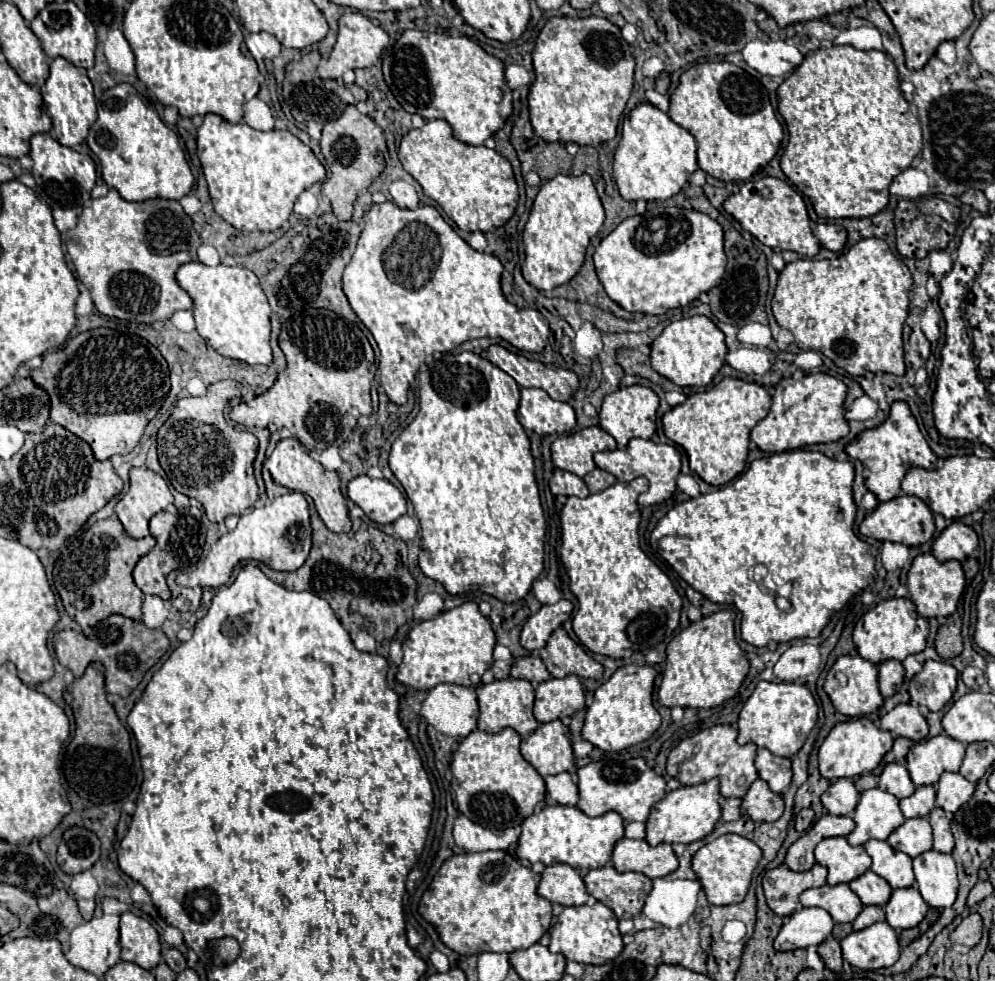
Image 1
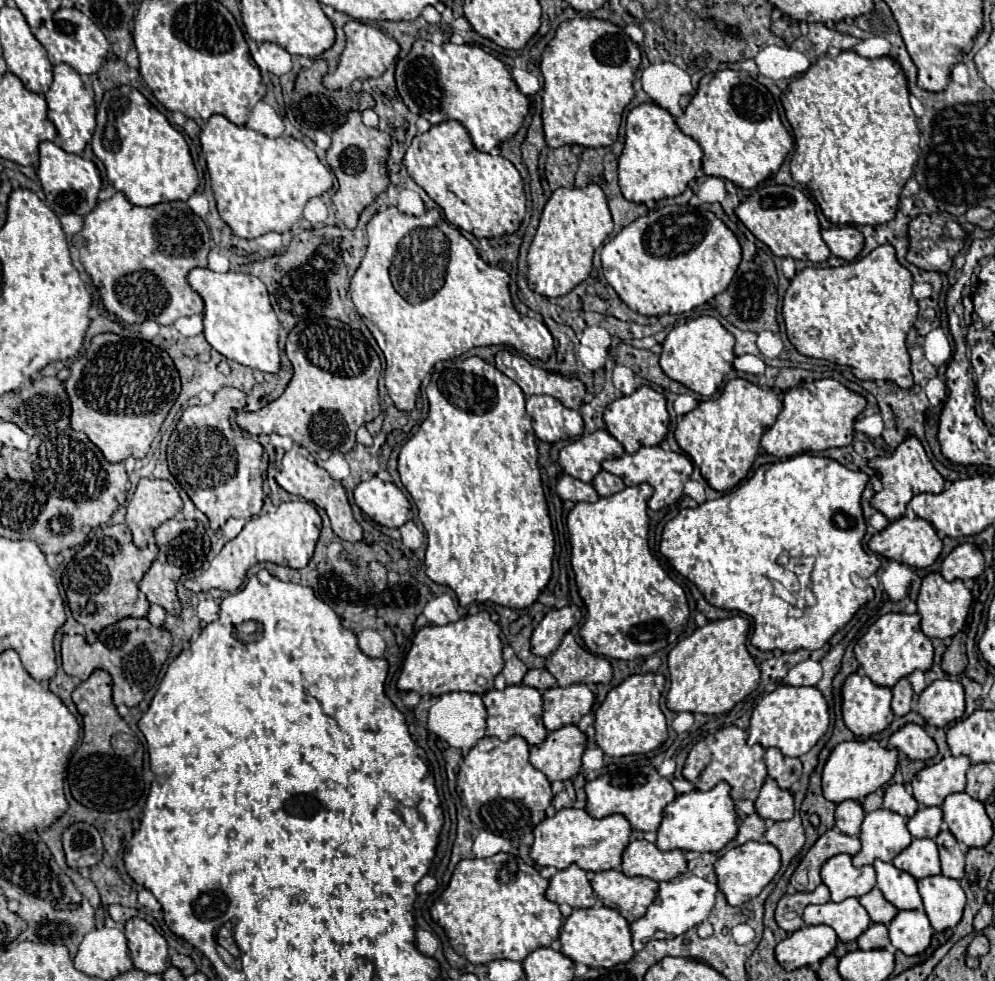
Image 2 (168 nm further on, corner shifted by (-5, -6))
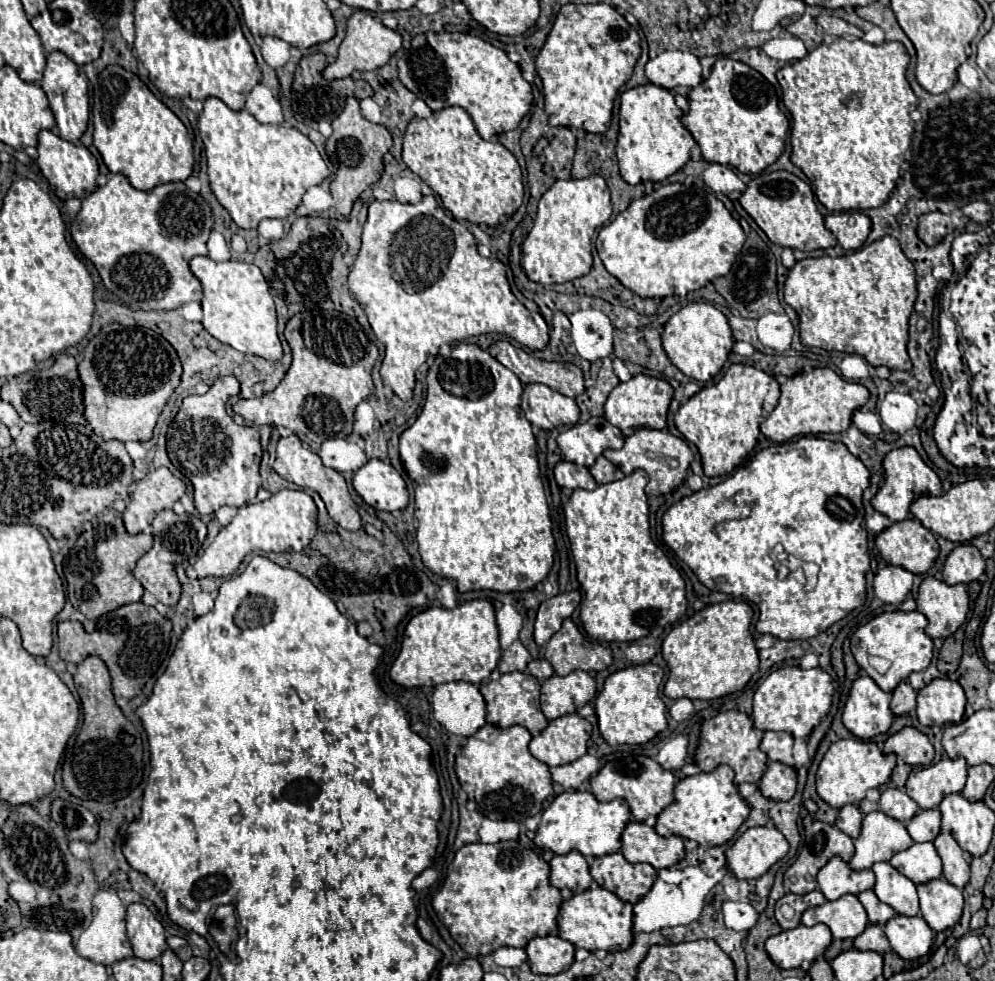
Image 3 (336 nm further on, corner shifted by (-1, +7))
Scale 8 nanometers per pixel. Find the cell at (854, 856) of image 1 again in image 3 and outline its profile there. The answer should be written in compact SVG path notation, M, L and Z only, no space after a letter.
M833 857L817 873L817 885L827 901L835 901L847 893L859 895L861 891L873 889L875 875L873 871L853 871L843 859Z

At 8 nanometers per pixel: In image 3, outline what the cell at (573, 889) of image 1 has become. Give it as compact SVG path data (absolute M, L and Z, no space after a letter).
M571 851L567 855L555 855L549 865L551 865L551 885L557 889L567 887L573 893L581 893L593 885L589 865L579 851Z

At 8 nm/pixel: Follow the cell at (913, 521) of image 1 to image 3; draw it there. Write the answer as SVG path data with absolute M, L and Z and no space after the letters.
M917 519L893 523L877 535L875 545L879 547L885 563L903 567L915 575L927 573L939 555L939 545L933 533Z

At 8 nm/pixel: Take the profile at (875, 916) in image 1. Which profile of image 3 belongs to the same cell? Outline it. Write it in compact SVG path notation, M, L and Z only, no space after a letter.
M867 925L867 929L855 939L855 949L859 951L877 951L879 955L891 953L891 945L885 939L885 931L881 925Z

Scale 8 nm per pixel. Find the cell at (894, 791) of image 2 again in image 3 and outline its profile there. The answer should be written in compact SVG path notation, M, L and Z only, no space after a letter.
M885 789L881 793L879 811L901 823L907 823L909 819L913 819L913 815L917 815L919 807L901 789Z

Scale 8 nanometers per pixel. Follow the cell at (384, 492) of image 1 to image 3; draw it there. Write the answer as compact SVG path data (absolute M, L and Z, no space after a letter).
M369 459L353 477L355 491L365 503L377 511L405 509L409 501L407 485L391 463L381 459Z

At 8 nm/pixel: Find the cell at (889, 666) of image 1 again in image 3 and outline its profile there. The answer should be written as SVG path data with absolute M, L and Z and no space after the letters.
M903 681L897 685L897 689L893 691L893 701L891 701L891 711L893 715L907 715L915 709L915 697L917 693L913 691L913 687Z

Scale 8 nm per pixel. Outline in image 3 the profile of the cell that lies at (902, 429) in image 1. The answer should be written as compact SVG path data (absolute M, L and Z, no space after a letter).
M903 447L903 449L895 449L895 451L887 453L887 457L883 461L883 467L885 467L885 483L879 489L879 493L873 497L871 505L879 513L889 517L893 523L903 521L909 515L909 507L911 507L913 499L919 499L921 495L937 497L937 495L943 493L941 481L935 475L935 471L931 467L927 467L923 463L923 459L919 457L919 453L915 449L911 449L911 447Z

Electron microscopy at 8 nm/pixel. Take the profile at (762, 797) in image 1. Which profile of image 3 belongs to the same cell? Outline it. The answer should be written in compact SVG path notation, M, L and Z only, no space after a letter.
M769 763L765 775L759 781L759 789L767 799L789 801L795 795L797 773L793 767L783 763Z

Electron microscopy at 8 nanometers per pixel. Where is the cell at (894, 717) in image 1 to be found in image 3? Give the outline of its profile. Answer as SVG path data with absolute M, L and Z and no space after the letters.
M903 727L899 733L891 735L885 741L885 753L895 753L907 765L913 767L921 767L921 765L927 767L935 757L933 745L929 743L927 735L923 735L913 727Z

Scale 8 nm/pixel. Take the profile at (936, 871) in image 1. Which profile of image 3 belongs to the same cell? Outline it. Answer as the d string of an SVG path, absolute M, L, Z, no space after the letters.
M945 879L917 885L921 915L933 931L945 931L959 923L963 911L963 893Z

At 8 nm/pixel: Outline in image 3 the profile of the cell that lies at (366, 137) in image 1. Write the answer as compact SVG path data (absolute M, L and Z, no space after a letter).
M349 97L345 101L343 113L333 121L333 135L327 141L329 161L335 165L335 179L331 183L331 195L335 199L335 209L341 215L349 215L353 203L359 195L379 181L383 173L383 155L391 147L391 133L383 125L375 125L361 115L359 101Z

